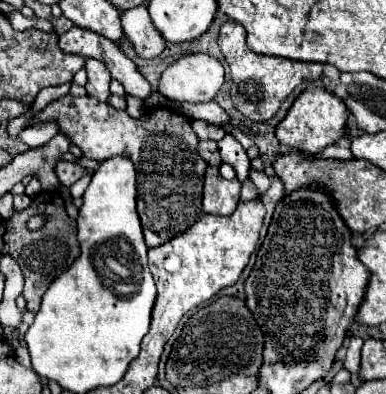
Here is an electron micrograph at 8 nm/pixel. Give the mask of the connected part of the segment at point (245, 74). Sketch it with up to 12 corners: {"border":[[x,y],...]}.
{"border":[[227,21],[217,43],[231,69],[233,105],[271,119],[321,63],[257,55]]}

